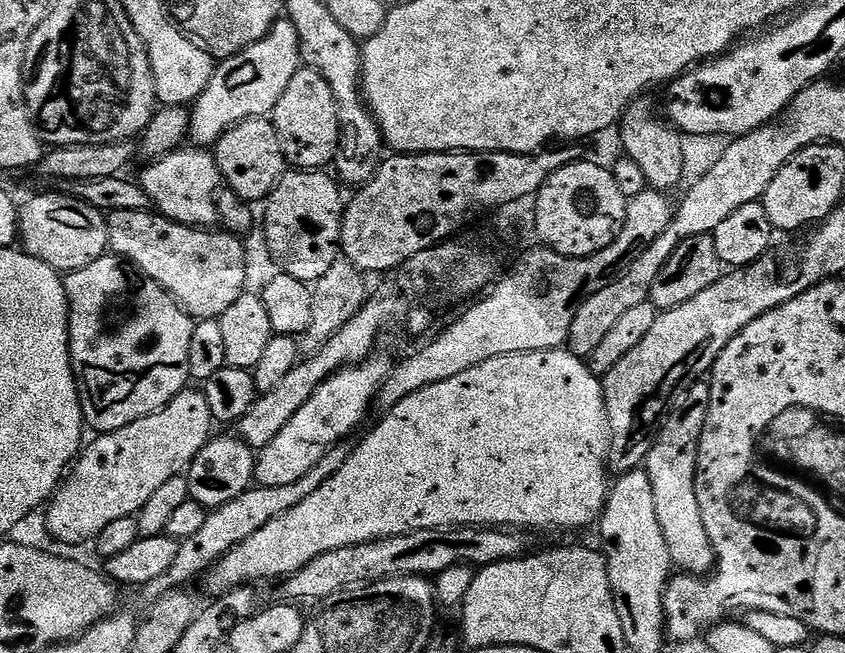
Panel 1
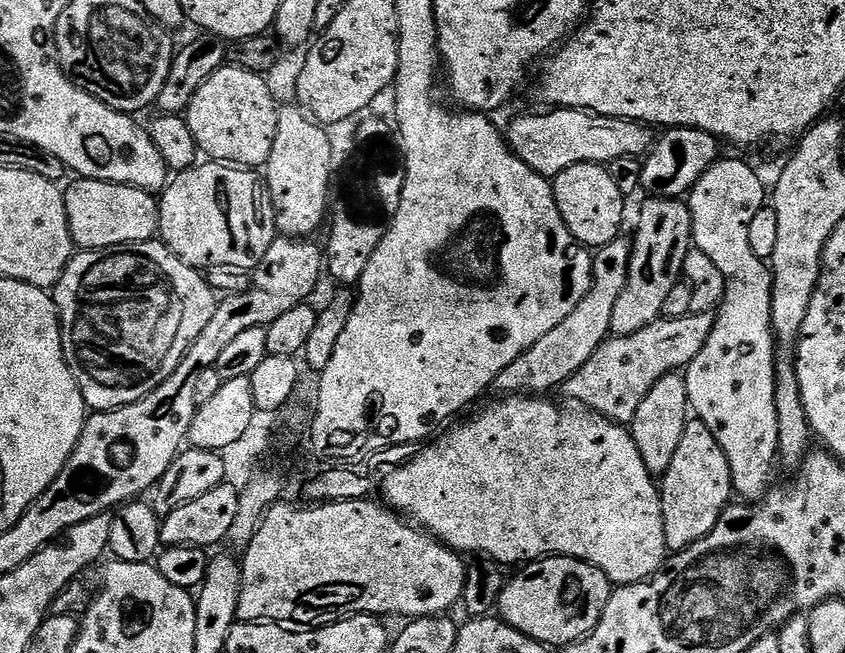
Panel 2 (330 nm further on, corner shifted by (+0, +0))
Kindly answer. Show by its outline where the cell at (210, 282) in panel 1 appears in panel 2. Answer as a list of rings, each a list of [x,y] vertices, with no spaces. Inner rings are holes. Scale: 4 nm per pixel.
[[[227,162],[197,163],[196,167],[179,173],[163,189],[158,203],[159,239],[178,259],[197,270],[214,266],[254,270],[278,239],[276,211],[268,185],[259,171],[243,166]]]

